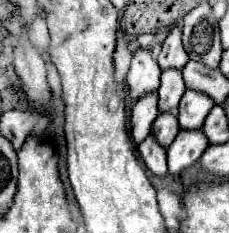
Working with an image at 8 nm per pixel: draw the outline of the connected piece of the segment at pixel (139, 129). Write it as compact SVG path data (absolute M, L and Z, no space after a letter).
M146 94L132 108L132 116L130 116L130 136L132 136L132 142L136 146L140 144L140 140L144 140L152 132L152 122L158 116L158 108L156 108L158 102L156 100L158 100L156 94Z

